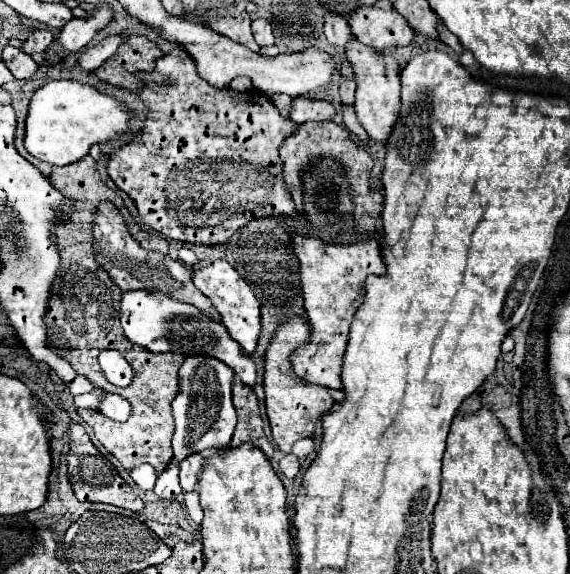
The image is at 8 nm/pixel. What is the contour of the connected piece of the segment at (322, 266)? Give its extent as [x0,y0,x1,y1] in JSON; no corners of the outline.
[293,236,387,388]

